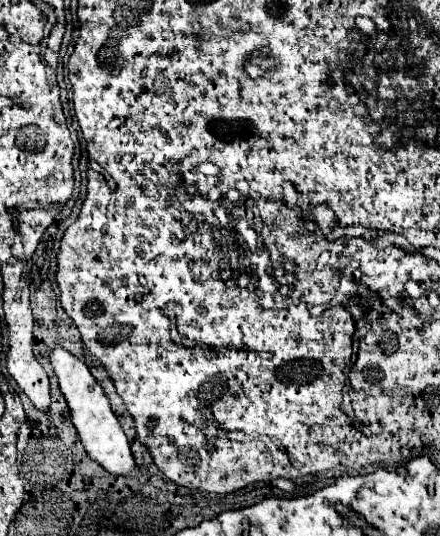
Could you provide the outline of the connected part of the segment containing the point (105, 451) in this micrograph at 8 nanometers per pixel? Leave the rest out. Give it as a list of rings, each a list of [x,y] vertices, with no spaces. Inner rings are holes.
[[[55,347],[51,353],[51,365],[59,379],[59,387],[69,403],[73,425],[75,425],[79,439],[85,445],[89,457],[113,475],[129,475],[135,469],[135,457],[131,453],[129,439],[125,437],[125,431],[121,429],[115,413],[111,411],[111,405],[109,405],[109,399],[107,399],[103,387],[91,375],[87,363],[77,359],[75,355],[71,355],[67,349]]]

